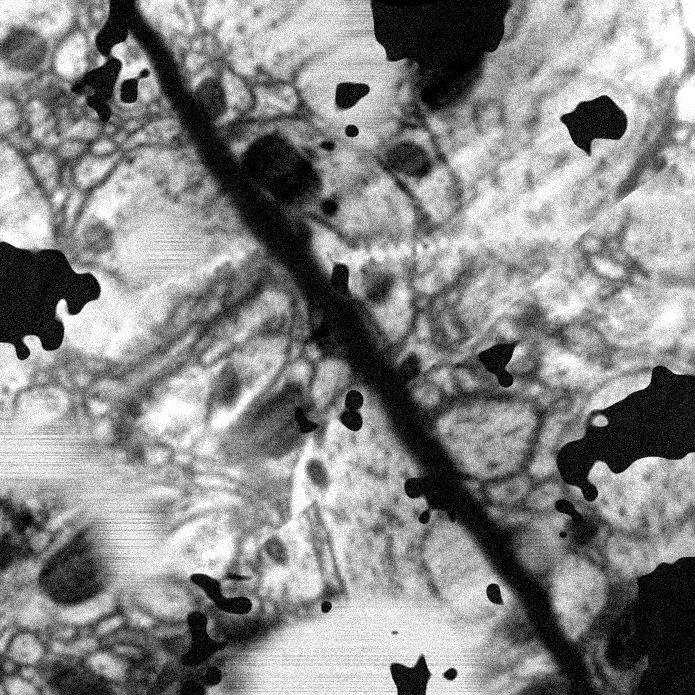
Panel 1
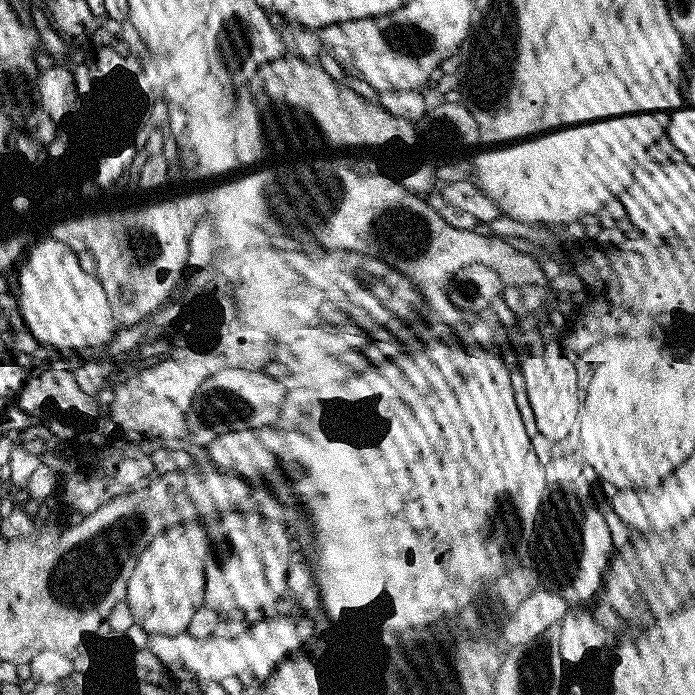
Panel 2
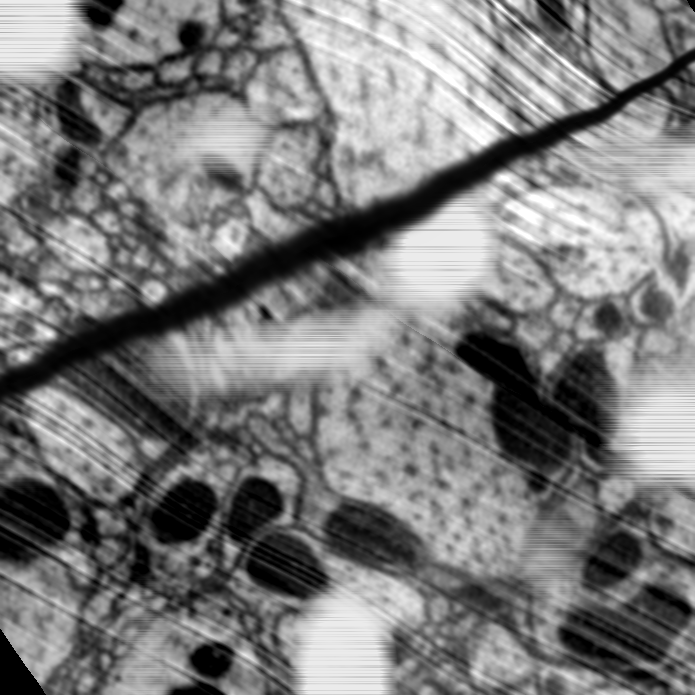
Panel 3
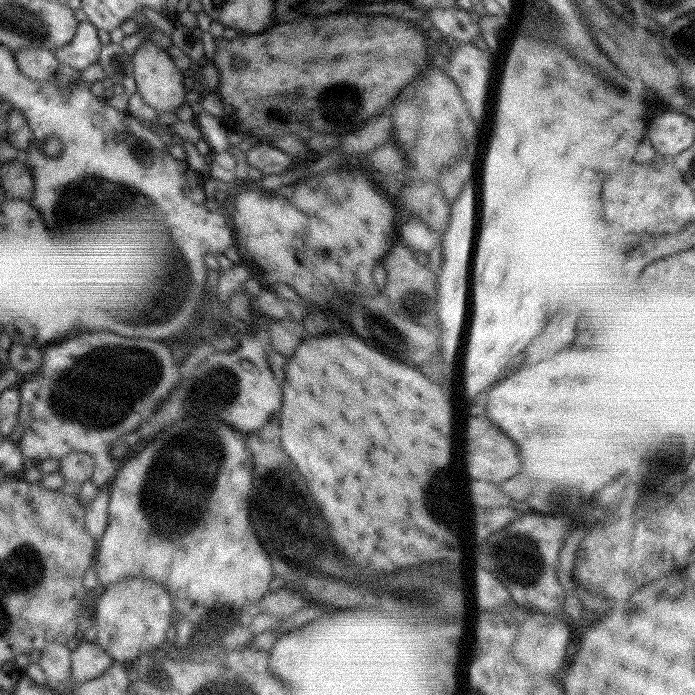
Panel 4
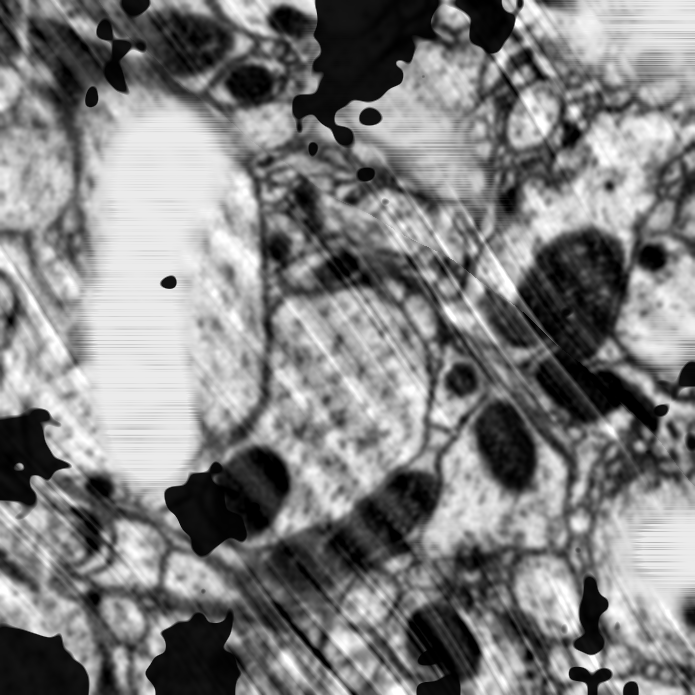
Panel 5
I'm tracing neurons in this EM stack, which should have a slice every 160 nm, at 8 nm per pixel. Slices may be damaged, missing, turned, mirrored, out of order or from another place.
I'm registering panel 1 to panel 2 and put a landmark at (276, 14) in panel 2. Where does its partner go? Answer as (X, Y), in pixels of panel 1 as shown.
(253, 68)

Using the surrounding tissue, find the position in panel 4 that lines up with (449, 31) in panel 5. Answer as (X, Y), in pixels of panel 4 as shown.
(249, 15)

